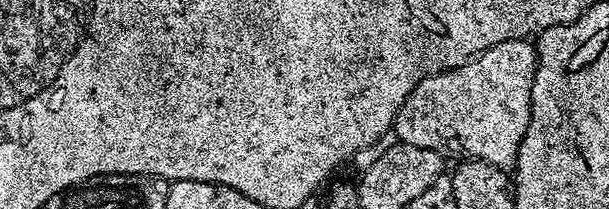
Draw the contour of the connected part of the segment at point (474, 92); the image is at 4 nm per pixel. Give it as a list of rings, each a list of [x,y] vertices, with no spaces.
[[[530,39],[504,41],[456,69],[430,75],[420,81],[420,85],[416,85],[412,93],[408,93],[400,113],[394,118],[393,134],[398,134],[396,139],[399,143],[432,149],[447,160],[479,159],[503,169],[513,168],[517,164],[518,150],[524,141],[524,135],[528,133],[532,83],[537,68],[538,52]]]

